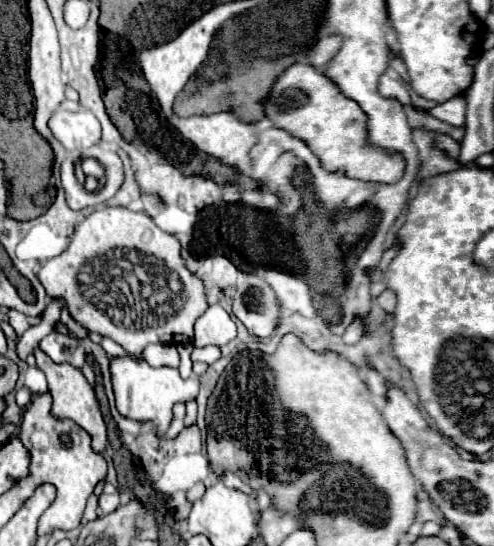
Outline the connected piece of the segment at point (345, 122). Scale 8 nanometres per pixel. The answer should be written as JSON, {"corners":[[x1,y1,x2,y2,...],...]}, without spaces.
{"corners":[[297,62,291,68,287,68,283,76,279,76,271,94,265,100,265,112,275,126,289,130,293,136,303,138,321,158,327,170,345,170,351,178,369,180,369,182,387,182,387,184,399,182,403,178,403,172,407,168,403,156,399,156,399,152,391,156,391,152,383,152,383,148,371,148,367,132,367,114,359,108,359,104,355,104,355,100,347,98,339,88,335,88,335,84,331,84,331,80,323,76,323,70,311,68,311,64,307,62]]}

